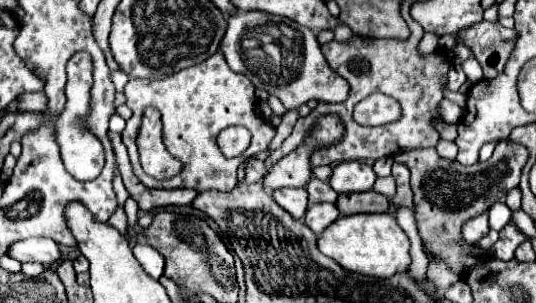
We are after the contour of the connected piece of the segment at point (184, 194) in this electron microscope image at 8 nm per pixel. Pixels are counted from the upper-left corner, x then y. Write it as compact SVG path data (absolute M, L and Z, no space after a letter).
M108 132L110 142L114 146L114 154L116 154L116 162L124 180L126 190L132 194L132 198L138 202L138 208L144 212L150 212L154 208L164 208L164 206L180 206L180 204L190 204L198 192L192 188L176 188L176 190L150 190L144 184L140 184L140 180L136 180L130 160L128 160L128 152L126 146L120 138L120 134L116 132Z

